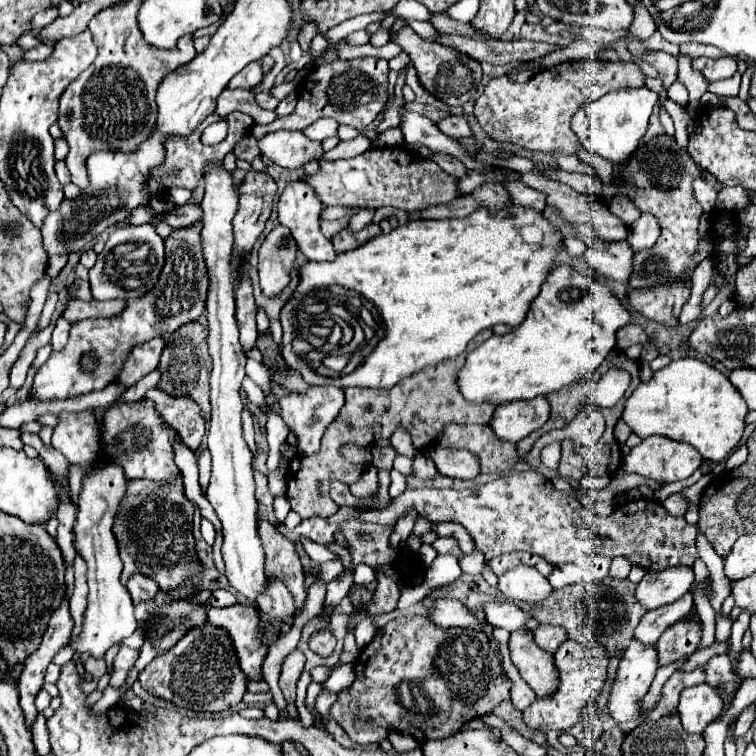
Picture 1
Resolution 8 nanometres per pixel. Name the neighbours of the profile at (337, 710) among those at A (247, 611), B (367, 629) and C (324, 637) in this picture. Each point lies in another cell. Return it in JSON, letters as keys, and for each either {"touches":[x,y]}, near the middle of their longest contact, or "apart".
{"A":"apart","B":{"touches":[370,639]},"C":"apart"}

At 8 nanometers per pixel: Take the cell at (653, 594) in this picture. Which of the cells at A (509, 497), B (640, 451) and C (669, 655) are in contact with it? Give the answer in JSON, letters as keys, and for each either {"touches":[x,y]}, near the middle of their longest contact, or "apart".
{"A":{"touches":[669,566]},"B":"apart","C":"apart"}

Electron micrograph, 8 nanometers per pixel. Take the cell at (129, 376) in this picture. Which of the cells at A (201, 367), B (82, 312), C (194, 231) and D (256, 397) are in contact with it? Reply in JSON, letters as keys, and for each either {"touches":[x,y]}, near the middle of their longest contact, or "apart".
{"A":{"touches":[162,353]},"B":"apart","C":{"touches":[132,349]},"D":"apart"}

